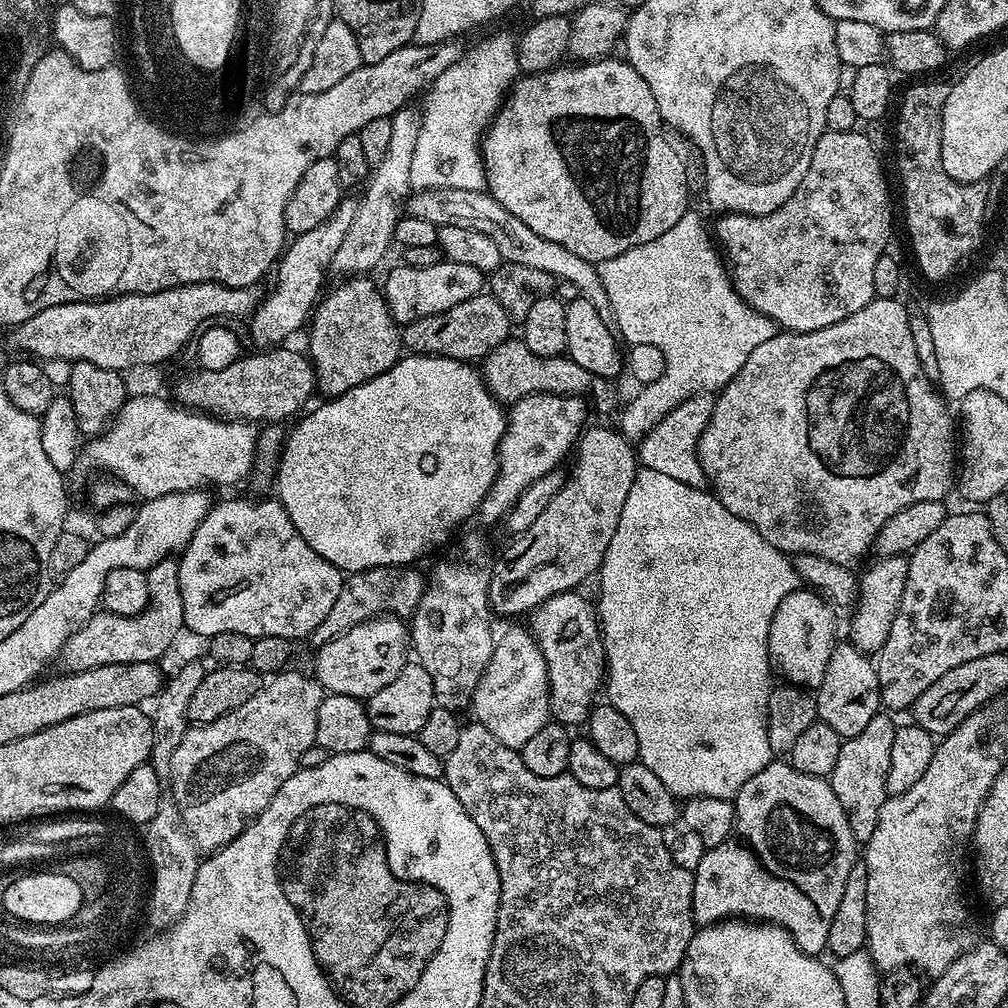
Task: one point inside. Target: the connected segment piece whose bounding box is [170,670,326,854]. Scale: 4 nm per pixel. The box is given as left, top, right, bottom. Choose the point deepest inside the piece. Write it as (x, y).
(224, 773)

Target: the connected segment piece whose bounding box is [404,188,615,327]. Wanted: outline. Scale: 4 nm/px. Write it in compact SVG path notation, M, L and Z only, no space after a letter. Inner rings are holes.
M429 188L415 191L405 203L405 211L416 220L425 220L439 228L442 225L462 226L466 229L478 230L486 234L499 248L501 259L505 263L534 266L538 270L546 270L558 280L566 280L576 284L579 297L590 302L608 327L615 325L613 310L609 298L603 289L599 269L578 254L573 254L556 242L536 235L520 219L512 214L500 202L489 195L487 191L458 190L457 188Z

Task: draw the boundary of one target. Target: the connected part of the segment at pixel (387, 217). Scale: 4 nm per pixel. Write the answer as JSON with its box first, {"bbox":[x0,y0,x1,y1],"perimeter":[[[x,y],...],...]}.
{"bbox":[333,102,422,274],"perimeter":[[[409,102],[390,117],[390,147],[386,150],[386,158],[375,165],[363,185],[364,196],[359,197],[358,214],[354,214],[354,222],[350,222],[350,230],[346,230],[346,238],[342,238],[338,254],[334,254],[333,273],[368,274],[371,268],[383,262],[388,247],[393,247],[392,235],[402,215],[402,201],[410,192],[410,162],[414,159],[414,146],[418,146],[418,130],[422,126],[421,109],[414,105]]]}

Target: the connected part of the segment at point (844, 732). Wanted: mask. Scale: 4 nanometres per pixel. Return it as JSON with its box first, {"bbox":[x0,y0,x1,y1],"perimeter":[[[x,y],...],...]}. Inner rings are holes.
{"bbox":[815,642,881,740],"perimeter":[[[850,642],[837,643],[832,649],[830,658],[824,661],[822,682],[815,689],[816,715],[819,723],[830,726],[834,734],[844,740],[862,734],[870,722],[881,711],[880,687],[873,657],[859,652]]]}

